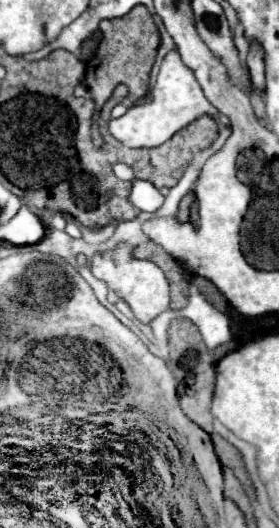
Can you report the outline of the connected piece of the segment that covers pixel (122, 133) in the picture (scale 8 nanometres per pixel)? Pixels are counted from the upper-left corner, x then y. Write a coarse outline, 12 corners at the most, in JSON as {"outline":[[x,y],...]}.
{"outline":[[177,49],[163,57],[151,99],[107,123],[125,147],[159,147],[207,101]]}

